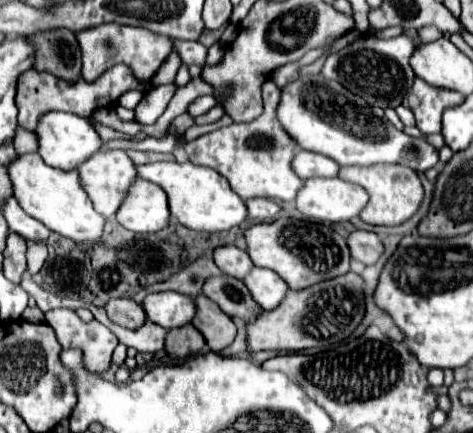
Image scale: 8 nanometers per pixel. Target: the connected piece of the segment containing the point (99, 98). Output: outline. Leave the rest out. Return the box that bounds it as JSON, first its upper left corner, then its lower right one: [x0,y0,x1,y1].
[16,65,146,131]

